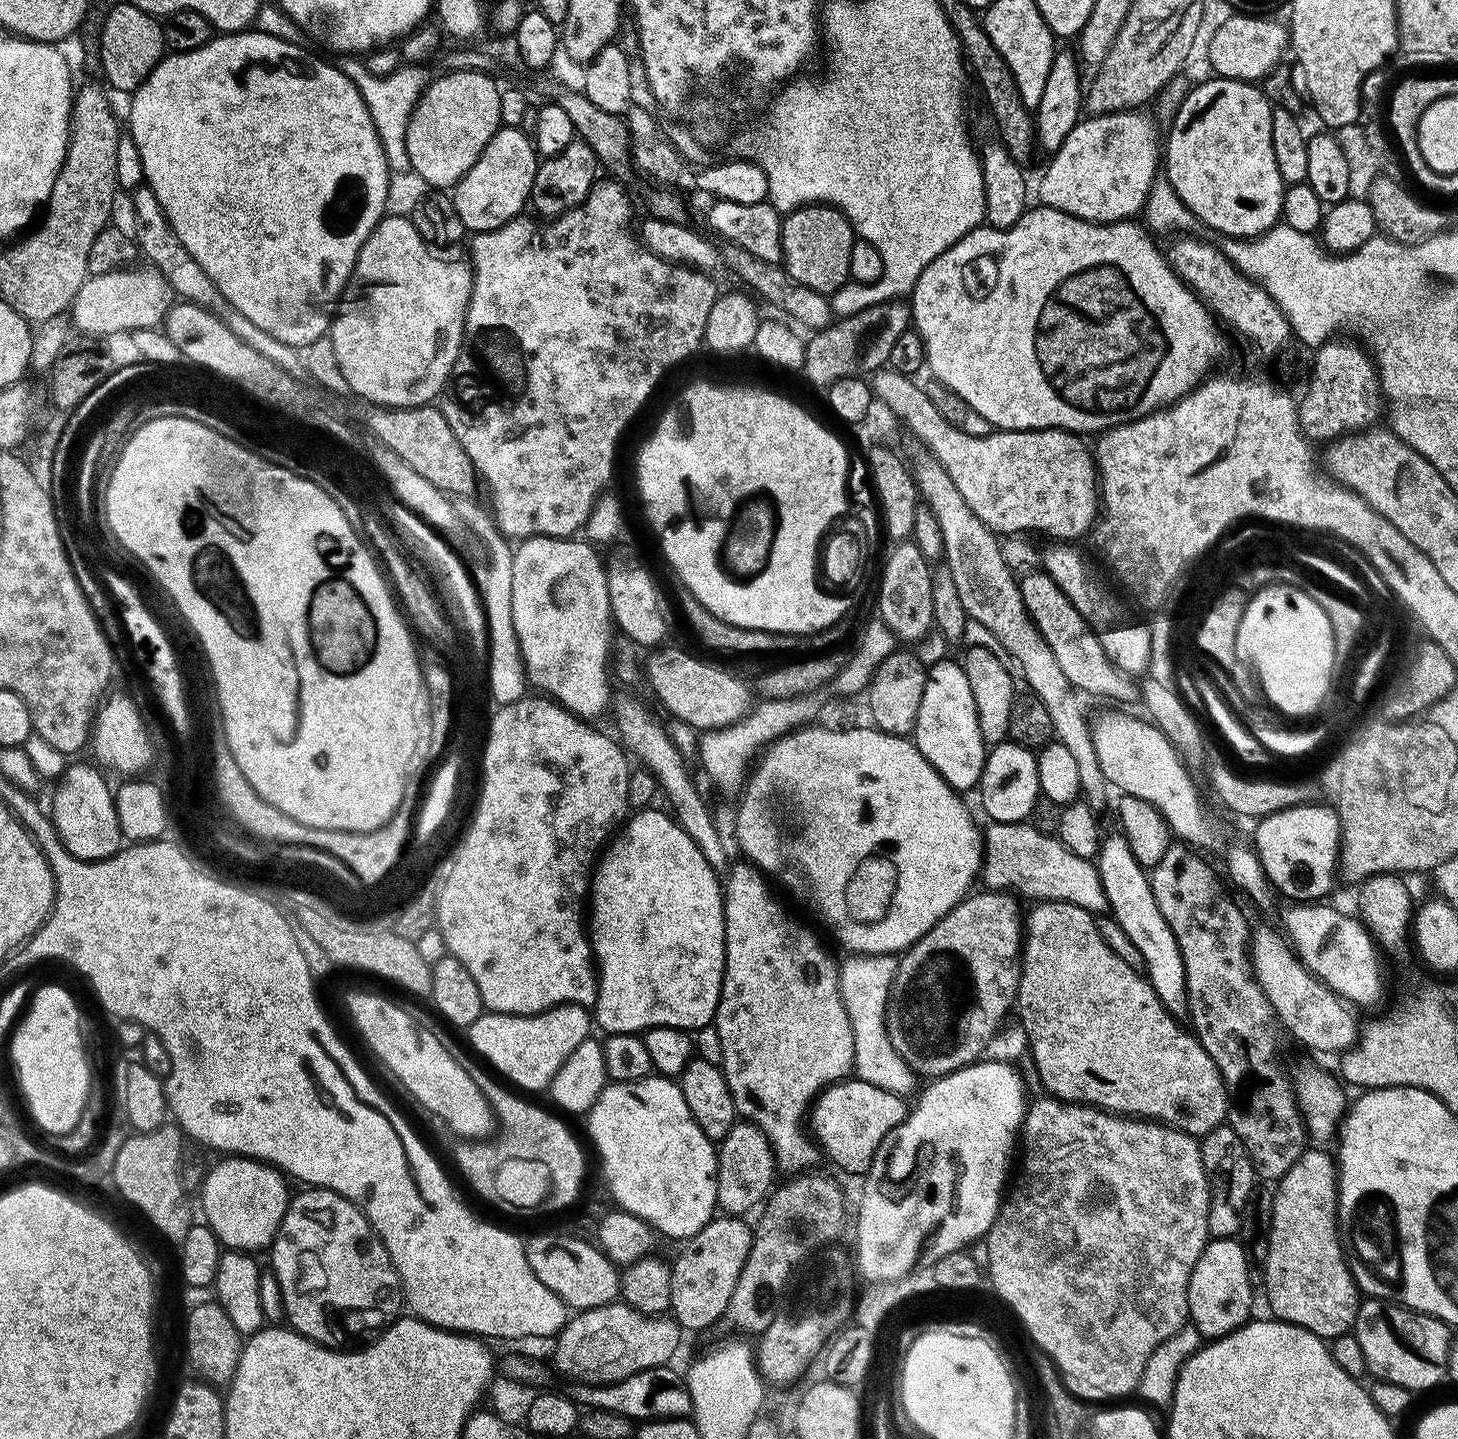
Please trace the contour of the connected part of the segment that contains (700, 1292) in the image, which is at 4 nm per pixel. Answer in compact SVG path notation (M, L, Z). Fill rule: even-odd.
M727 1214L717 1215L715 1218L709 1220L707 1226L702 1230L698 1230L698 1234L689 1236L687 1240L683 1241L680 1253L677 1254L676 1260L671 1261L672 1265L672 1277L670 1278L670 1302L672 1307L670 1309L671 1315L674 1317L677 1324L680 1325L681 1329L685 1333L688 1332L704 1332L707 1330L711 1324L716 1324L725 1319L725 1312L727 1310L727 1304L730 1302L730 1298L734 1294L734 1285L738 1283L738 1274L742 1274L742 1266L746 1266L746 1254L750 1254L750 1246L752 1245L752 1238L754 1235L753 1225L747 1224L747 1219L741 1218L739 1216L730 1216Z

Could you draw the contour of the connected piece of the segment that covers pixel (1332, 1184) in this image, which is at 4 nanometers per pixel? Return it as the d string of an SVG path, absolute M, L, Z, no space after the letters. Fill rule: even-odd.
M1305 1150L1298 1158L1298 1162L1294 1162L1294 1166L1290 1166L1290 1170L1278 1182L1280 1189L1275 1189L1272 1198L1272 1219L1270 1227L1267 1229L1268 1234L1268 1257L1264 1263L1264 1292L1268 1296L1268 1304L1272 1307L1271 1315L1275 1319L1282 1320L1286 1324L1296 1324L1299 1328L1304 1328L1307 1332L1313 1332L1315 1336L1320 1337L1325 1342L1331 1342L1339 1336L1349 1335L1353 1331L1356 1323L1356 1310L1360 1307L1361 1297L1356 1297L1358 1293L1358 1285L1352 1278L1352 1272L1348 1268L1345 1249L1342 1247L1340 1233L1336 1222L1336 1181L1338 1179L1338 1169L1335 1159L1331 1155L1328 1156L1324 1152L1312 1152Z

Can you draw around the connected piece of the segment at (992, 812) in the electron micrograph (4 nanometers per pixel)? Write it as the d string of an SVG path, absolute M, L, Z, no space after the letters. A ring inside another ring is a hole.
M1011 742L995 745L985 755L978 793L989 821L1018 823L1031 817L1034 802L1041 797L1036 757L1037 753L1033 749Z

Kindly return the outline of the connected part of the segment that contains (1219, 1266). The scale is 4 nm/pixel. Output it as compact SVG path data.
M1209 1239L1188 1283L1188 1314L1191 1323L1209 1341L1219 1340L1249 1323L1254 1293L1248 1277L1248 1254L1239 1239Z

